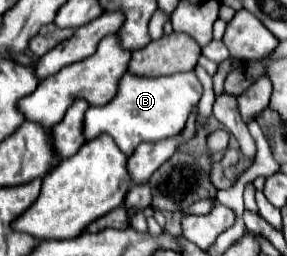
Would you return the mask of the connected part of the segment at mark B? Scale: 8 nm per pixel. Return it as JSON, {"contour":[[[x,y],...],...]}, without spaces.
{"contour":[[[194,71],[172,73],[166,77],[140,77],[126,73],[118,87],[118,95],[110,103],[102,107],[90,107],[86,111],[84,135],[86,139],[94,139],[100,133],[108,133],[122,153],[132,155],[138,143],[178,135],[184,129],[186,119],[198,105],[200,97],[202,97],[202,85]]]}

